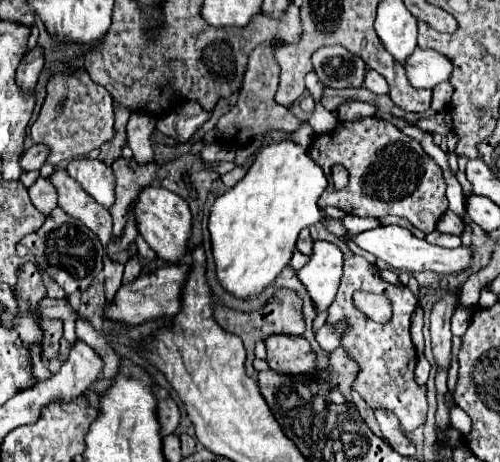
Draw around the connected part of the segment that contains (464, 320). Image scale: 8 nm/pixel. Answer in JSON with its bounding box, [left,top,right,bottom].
[451,307,469,335]

